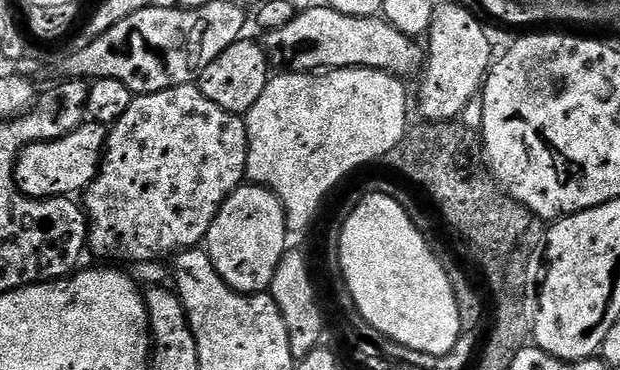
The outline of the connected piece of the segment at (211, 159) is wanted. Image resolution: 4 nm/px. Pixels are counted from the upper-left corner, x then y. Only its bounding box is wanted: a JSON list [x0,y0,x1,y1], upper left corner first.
[83,84,248,262]

